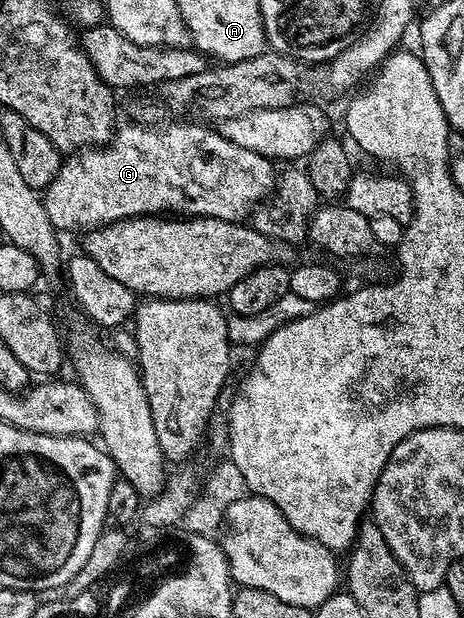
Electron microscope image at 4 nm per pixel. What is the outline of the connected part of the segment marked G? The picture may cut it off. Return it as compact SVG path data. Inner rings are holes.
M136 121L116 128L115 134L104 147L86 147L83 151L74 151L62 162L57 175L49 183L48 187L43 191L43 202L47 211L47 217L51 219L51 225L56 227L58 232L65 231L81 231L80 233L88 233L94 229L100 228L107 223L114 223L120 219L132 219L139 215L153 215L161 213L166 207L166 212L180 213L185 217L200 217L202 219L222 219L228 223L240 223L250 218L251 212L262 200L268 199L273 194L275 184L275 171L273 173L274 164L265 156L255 153L251 149L243 149L239 145L235 145L235 141L227 141L227 137L221 135L220 130L209 127L200 127L197 123L169 123L166 127L162 125L142 125Z

